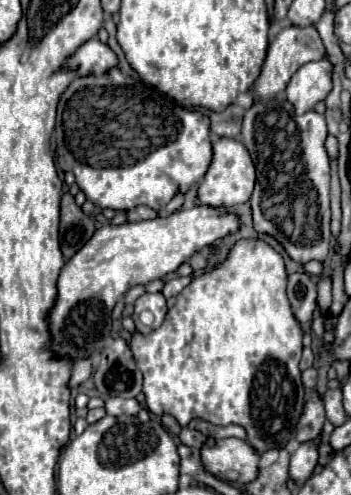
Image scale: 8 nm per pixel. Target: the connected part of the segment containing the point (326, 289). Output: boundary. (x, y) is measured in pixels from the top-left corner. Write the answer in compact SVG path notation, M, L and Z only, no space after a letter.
M324 277L318 283L318 307L320 307L320 311L326 313L330 303L332 303L332 281L330 281L330 277L328 279Z

